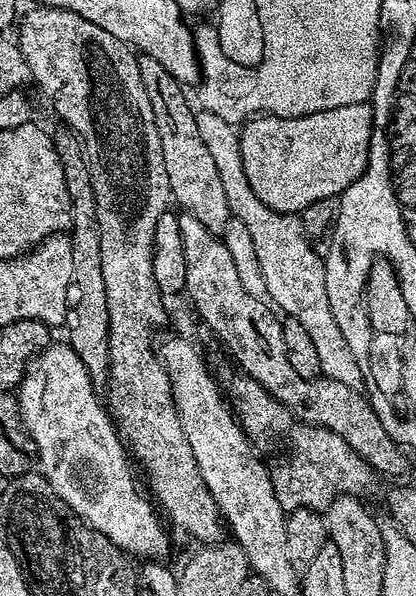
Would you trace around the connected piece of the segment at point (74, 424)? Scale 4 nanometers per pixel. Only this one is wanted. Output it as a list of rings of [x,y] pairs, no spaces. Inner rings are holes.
[[[51,343],[31,359],[22,376],[22,383],[16,390],[17,412],[22,417],[22,425],[26,428],[35,451],[38,452],[36,465],[42,468],[42,473],[46,476],[45,484],[52,487],[55,497],[75,517],[80,518],[89,529],[95,529],[106,536],[126,555],[131,558],[166,559],[170,553],[170,537],[158,522],[159,514],[155,506],[142,498],[142,493],[130,474],[131,458],[124,448],[122,438],[118,436],[107,406],[100,400],[100,393],[94,390],[95,378],[91,377],[88,367],[84,367],[74,348],[69,343],[61,344]]]

